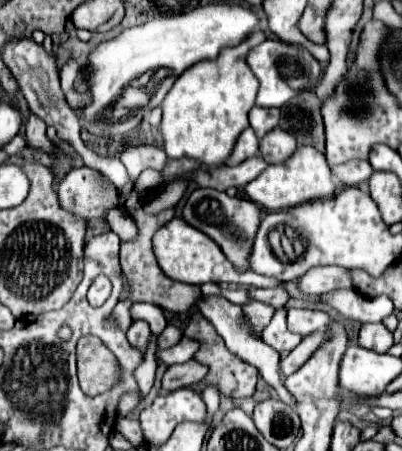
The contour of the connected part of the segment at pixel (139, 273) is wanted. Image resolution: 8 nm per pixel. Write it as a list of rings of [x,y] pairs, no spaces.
[[[136,209],[132,213],[134,221],[138,223],[138,237],[134,241],[122,241],[120,243],[120,265],[122,265],[122,273],[126,275],[128,283],[130,283],[130,291],[132,291],[132,297],[128,301],[120,301],[114,311],[112,311],[112,321],[118,329],[122,329],[124,333],[128,331],[128,327],[132,325],[132,319],[130,319],[130,305],[136,303],[136,301],[150,301],[150,303],[160,303],[164,305],[166,309],[172,309],[174,313],[182,313],[182,311],[188,311],[200,297],[200,289],[194,287],[194,285],[186,285],[186,283],[178,283],[178,281],[172,281],[170,277],[166,277],[162,273],[162,269],[158,267],[156,263],[156,257],[154,257],[154,251],[152,251],[152,237],[154,233],[166,225],[172,217],[174,217],[174,209],[168,209],[168,211],[162,211],[160,215],[146,215],[142,209]]]

